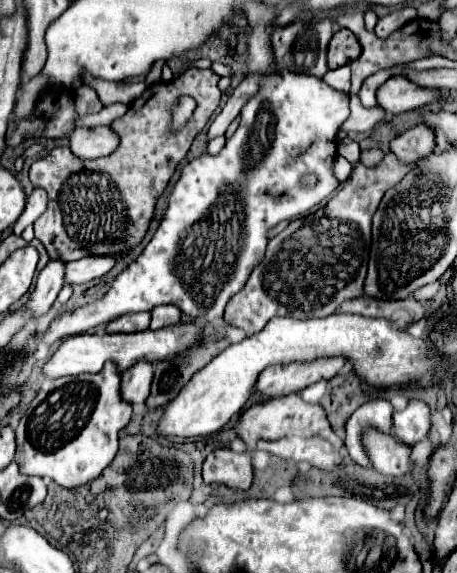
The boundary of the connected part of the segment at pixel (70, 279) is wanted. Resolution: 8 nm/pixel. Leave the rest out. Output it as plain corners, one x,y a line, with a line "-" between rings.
107,253
101,257
83,257
79,261
69,261
65,281
67,283
89,283
91,279
103,277
113,269
113,265
119,261
117,253

